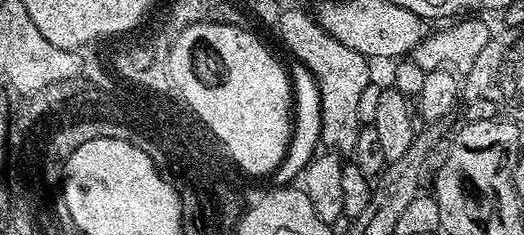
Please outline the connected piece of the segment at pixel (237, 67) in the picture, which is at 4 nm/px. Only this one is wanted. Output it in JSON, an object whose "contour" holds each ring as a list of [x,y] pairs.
{"contour":[[[201,21],[192,23],[186,29],[182,30],[178,35],[178,39],[174,41],[174,67],[177,74],[176,83],[183,89],[184,95],[190,96],[190,101],[197,106],[201,117],[208,119],[208,123],[212,127],[216,127],[216,132],[223,137],[224,142],[233,149],[233,154],[241,161],[241,164],[246,168],[245,176],[252,177],[253,175],[271,176],[276,167],[282,162],[284,155],[287,153],[288,141],[292,135],[293,122],[293,99],[292,99],[292,84],[289,82],[289,72],[286,70],[285,64],[280,64],[274,56],[268,52],[268,47],[256,35],[251,35],[244,27],[235,27],[232,23],[208,23],[209,21]]]}

